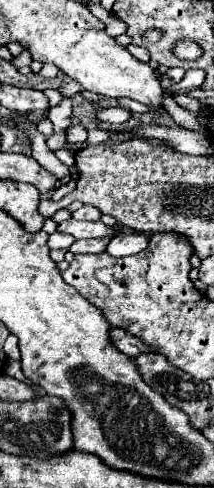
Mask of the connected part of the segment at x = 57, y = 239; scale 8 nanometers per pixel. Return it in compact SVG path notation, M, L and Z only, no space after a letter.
M56 231L56 233L52 233L50 239L48 239L48 247L50 247L50 249L64 249L64 251L68 251L74 241L76 241L76 239L74 239L72 235Z

